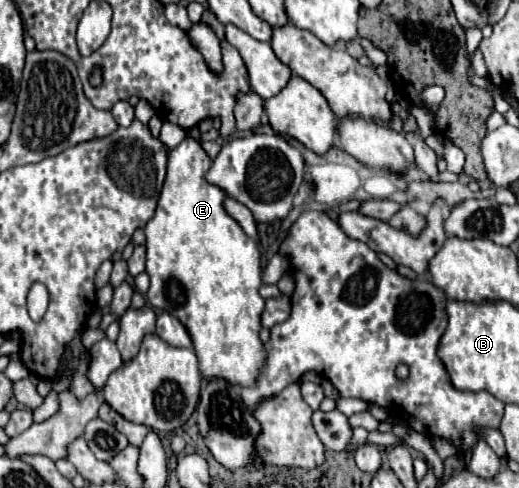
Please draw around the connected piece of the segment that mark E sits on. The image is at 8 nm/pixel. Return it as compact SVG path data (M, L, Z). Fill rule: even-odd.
M185 139L183 143L179 143L171 153L169 153L169 163L167 163L167 179L165 179L165 185L163 185L163 191L159 195L159 203L157 203L157 211L155 215L149 219L149 223L145 225L145 235L147 235L147 275L151 277L151 285L149 285L149 291L147 291L147 301L157 307L157 309L163 309L167 313L171 313L173 317L177 317L183 327L187 329L191 341L193 341L193 349L199 357L199 373L207 379L225 379L227 383L233 383L233 385L239 385L239 387L253 387L255 381L259 379L259 373L261 369L265 367L265 347L263 347L263 341L259 339L259 331L261 331L261 313L263 313L263 307L265 307L265 299L259 295L259 287L261 287L261 255L259 255L259 249L257 249L257 243L245 235L245 231L239 227L239 223L235 219L231 219L227 215L227 211L223 209L223 201L225 201L225 193L223 189L215 187L215 185L209 185L205 181L205 173L209 171L211 167L211 159L209 155L201 149L201 145L195 141L195 139Z

